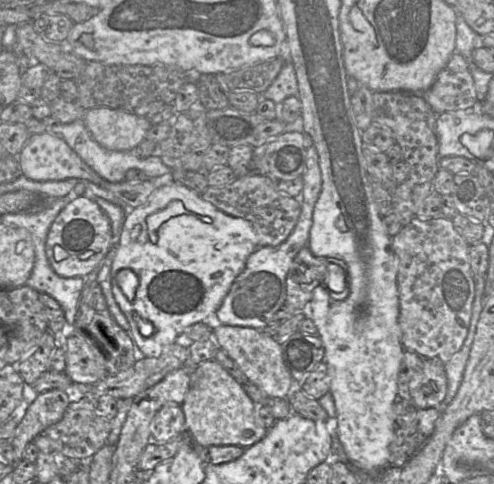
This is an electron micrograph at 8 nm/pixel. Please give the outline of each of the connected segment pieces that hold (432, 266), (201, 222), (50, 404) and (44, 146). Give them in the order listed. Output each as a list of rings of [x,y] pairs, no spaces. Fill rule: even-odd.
[[[415,216],[392,238],[392,247],[398,258],[398,322],[402,345],[423,359],[437,358],[445,363],[463,346],[472,316],[475,285],[469,260],[470,245],[455,230],[451,219],[441,216],[422,220]]]
[[[170,183],[157,188],[148,199],[140,206],[134,208],[127,214],[122,228],[118,249],[111,268],[111,286],[114,299],[121,311],[126,316],[131,331],[131,339],[134,345],[142,352],[143,357],[158,357],[163,350],[176,342],[177,338],[190,326],[204,322],[211,314],[215,314],[229,292],[231,285],[237,276],[244,270],[248,257],[258,248],[260,244],[251,225],[244,219],[233,217],[218,210],[211,203],[205,201],[200,194],[179,183]],[[122,269],[130,269],[138,277],[138,287],[133,299],[129,299],[123,292],[118,273]]]
[[[60,389],[48,390],[37,395],[13,434],[15,465],[24,458],[25,449],[30,442],[62,419],[72,401],[71,396]]]
[[[49,131],[30,135],[25,146],[17,156],[17,160],[22,175],[32,181],[61,181],[74,178],[93,184],[108,182],[91,169],[62,138]]]

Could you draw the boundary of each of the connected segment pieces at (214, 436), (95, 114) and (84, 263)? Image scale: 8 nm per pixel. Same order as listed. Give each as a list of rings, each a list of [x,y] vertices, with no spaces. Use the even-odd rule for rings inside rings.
[[[215,359],[202,362],[191,374],[182,409],[186,431],[197,447],[237,445],[245,450],[259,442],[267,432],[256,412],[255,403]]]
[[[107,107],[86,111],[82,118],[92,138],[112,151],[132,151],[146,138],[150,122],[123,110]]]
[[[85,196],[67,204],[52,223],[46,255],[55,273],[64,278],[86,277],[102,263],[112,245],[111,224],[101,207]]]

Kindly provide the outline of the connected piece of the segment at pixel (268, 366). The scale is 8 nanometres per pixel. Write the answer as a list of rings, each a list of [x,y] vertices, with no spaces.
[[[224,324],[214,328],[213,332],[218,347],[226,352],[251,383],[268,397],[287,399],[292,377],[283,362],[281,346],[275,338],[265,336],[254,328]]]

